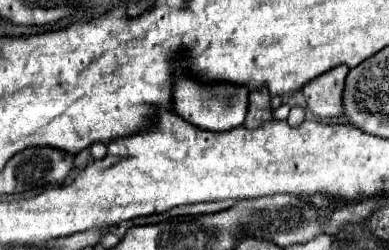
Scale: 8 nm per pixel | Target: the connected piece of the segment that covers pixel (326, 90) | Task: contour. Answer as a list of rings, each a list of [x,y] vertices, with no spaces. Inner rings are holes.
[[[336,66],[316,80],[308,82],[302,92],[308,100],[308,108],[320,116],[342,116],[342,92],[344,92],[344,78],[348,76],[348,66]]]

